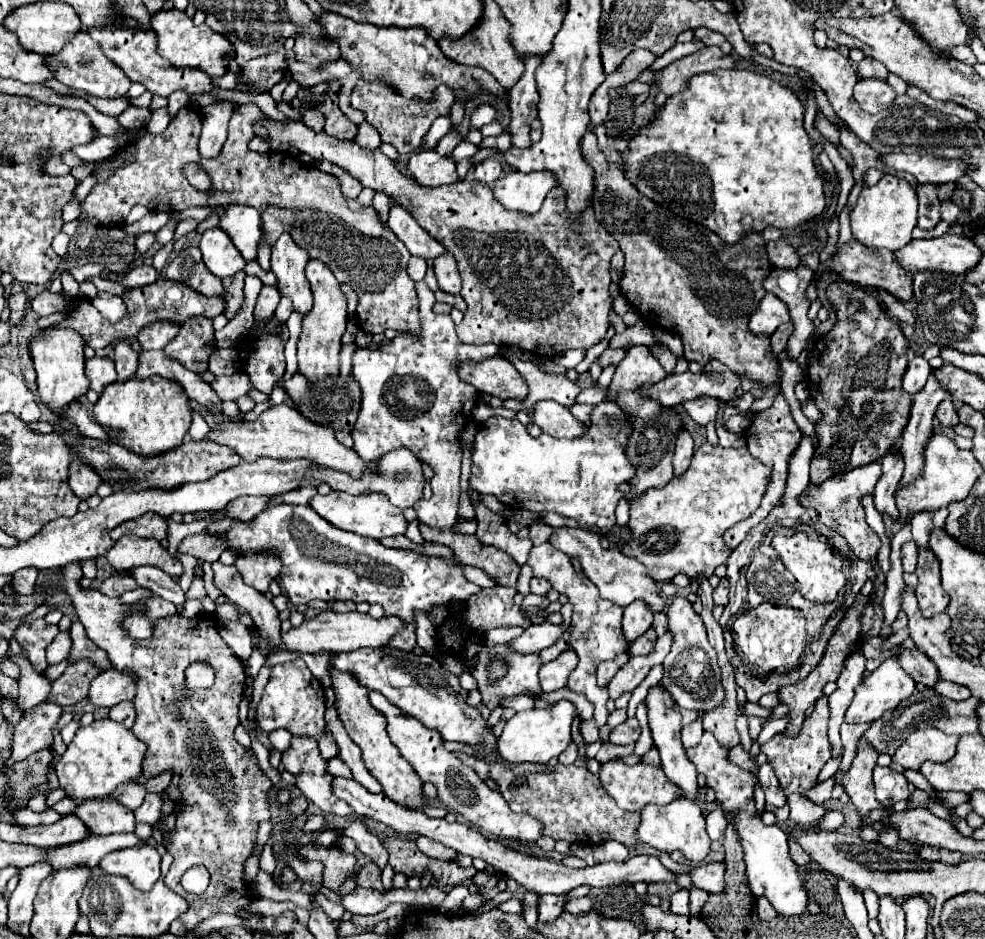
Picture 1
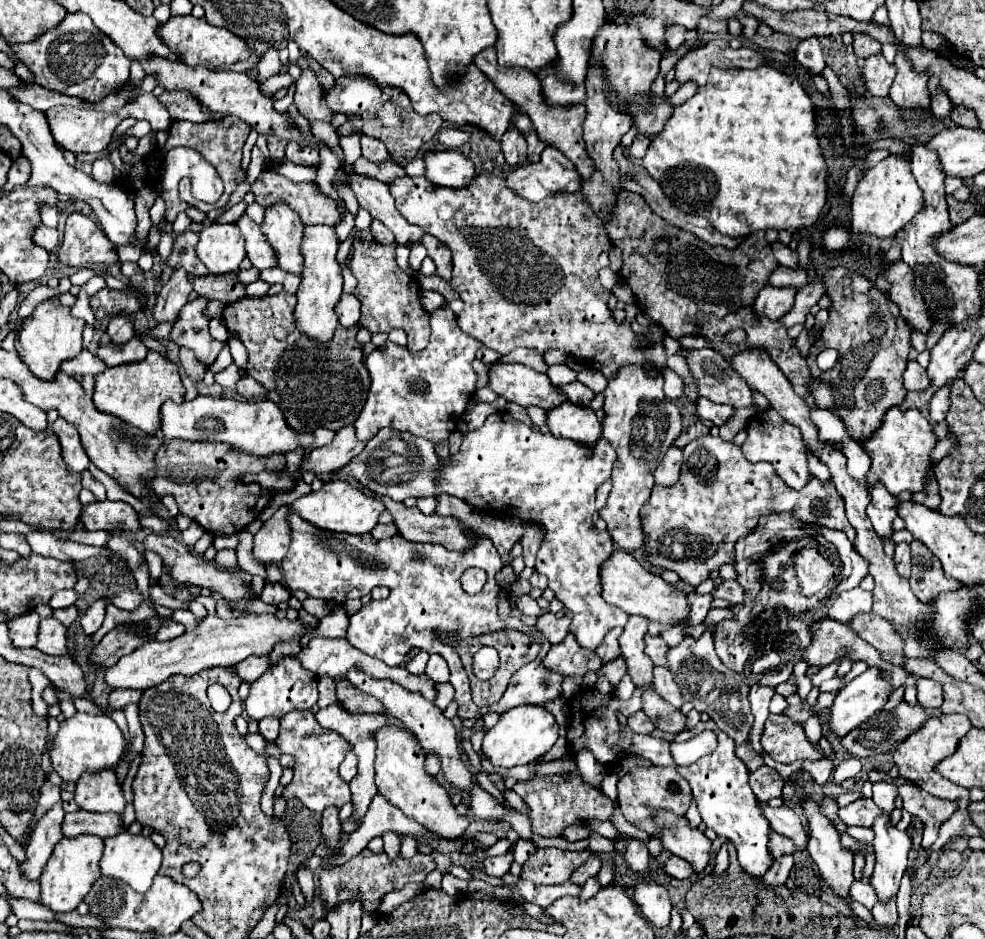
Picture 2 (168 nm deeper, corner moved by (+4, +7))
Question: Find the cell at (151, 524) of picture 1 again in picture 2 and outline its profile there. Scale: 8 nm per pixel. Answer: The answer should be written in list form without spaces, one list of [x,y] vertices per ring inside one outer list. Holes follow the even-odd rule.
[[[95,501],[83,507],[81,511],[81,521],[87,531],[113,531],[115,525],[117,529],[123,531],[137,531],[139,525],[139,515],[135,509],[123,501]]]

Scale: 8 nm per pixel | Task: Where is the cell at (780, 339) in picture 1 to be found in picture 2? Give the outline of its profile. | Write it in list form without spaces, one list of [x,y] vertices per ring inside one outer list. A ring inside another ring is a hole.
[[[813,281],[813,283],[807,283],[805,287],[801,287],[797,291],[797,297],[795,297],[795,305],[793,309],[781,319],[781,323],[785,327],[793,327],[797,323],[805,323],[805,317],[809,315],[809,309],[813,305],[817,305],[817,301],[825,295],[825,287],[823,287],[823,281]]]

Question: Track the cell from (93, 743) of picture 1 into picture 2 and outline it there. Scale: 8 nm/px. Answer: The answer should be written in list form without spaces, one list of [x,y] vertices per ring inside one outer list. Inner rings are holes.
[[[77,711],[73,717],[61,721],[59,731],[53,735],[49,747],[49,759],[53,769],[63,777],[63,781],[75,783],[85,771],[111,769],[119,761],[123,747],[125,747],[123,733],[119,731],[117,723],[111,717]]]

